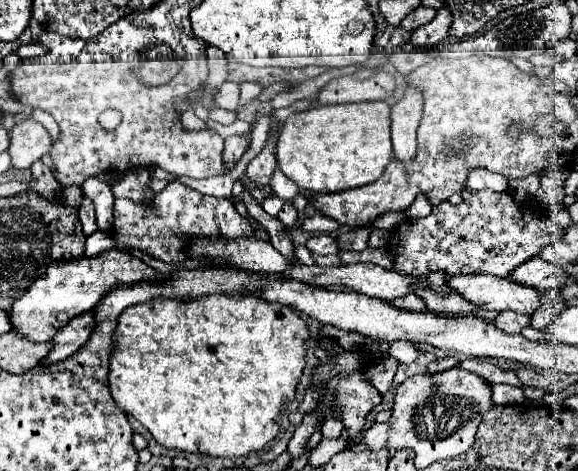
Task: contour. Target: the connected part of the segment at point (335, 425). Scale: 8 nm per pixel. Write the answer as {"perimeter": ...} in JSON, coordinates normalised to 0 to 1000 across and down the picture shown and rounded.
{"perimeter":[[[564,887],[561,904],[557,904],[557,930],[561,930],[561,934],[588,930],[592,913],[595,913],[595,904],[592,904],[588,892],[581,892],[581,887]]]}

